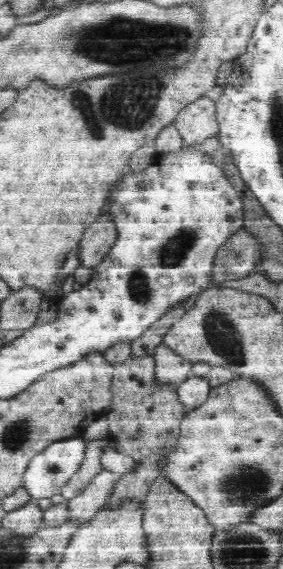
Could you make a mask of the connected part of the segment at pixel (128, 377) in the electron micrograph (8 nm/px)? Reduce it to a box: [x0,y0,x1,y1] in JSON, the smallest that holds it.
[104,354,187,474]

